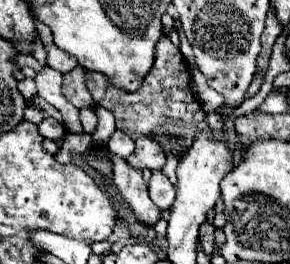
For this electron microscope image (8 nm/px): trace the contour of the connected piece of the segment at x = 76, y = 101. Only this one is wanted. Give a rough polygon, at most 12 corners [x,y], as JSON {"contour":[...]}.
{"contour":[[78,65],[62,83],[62,95],[78,109],[92,107]]}

